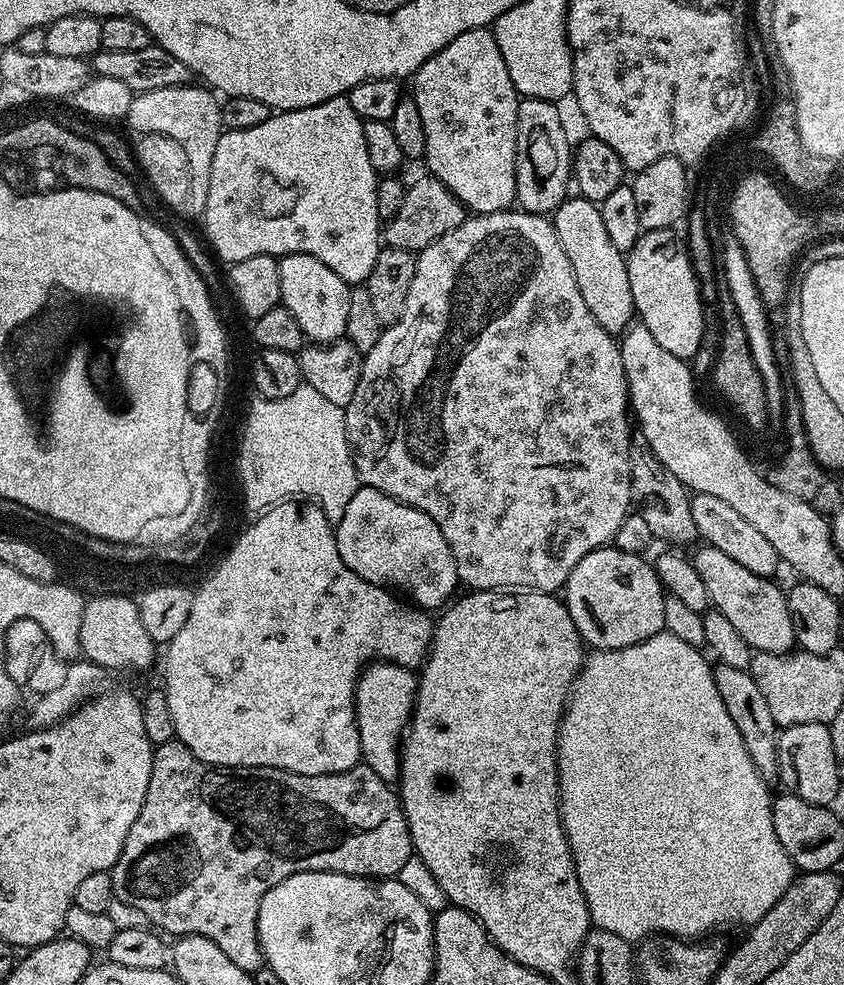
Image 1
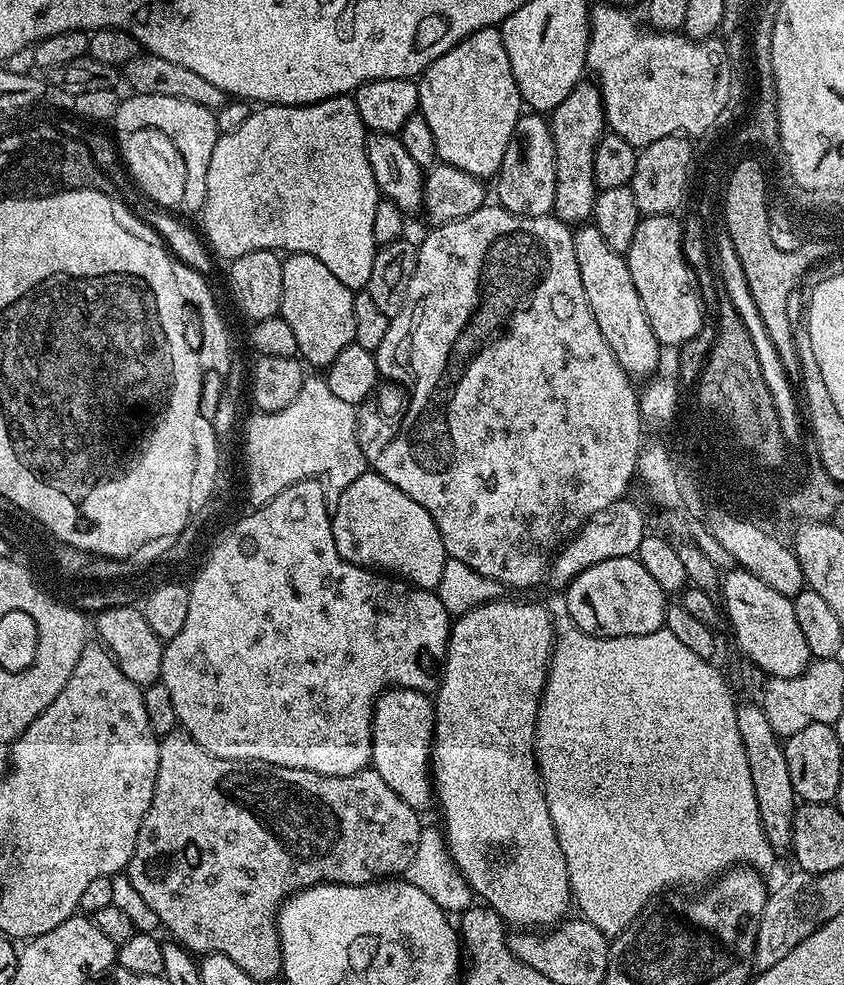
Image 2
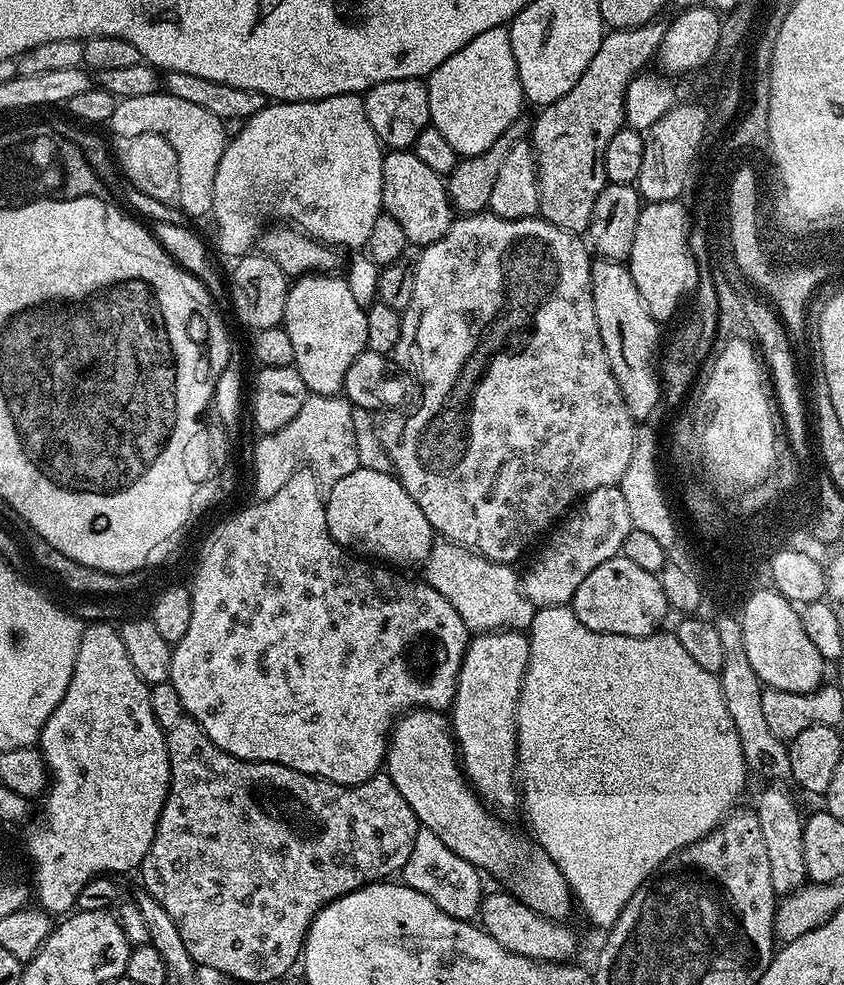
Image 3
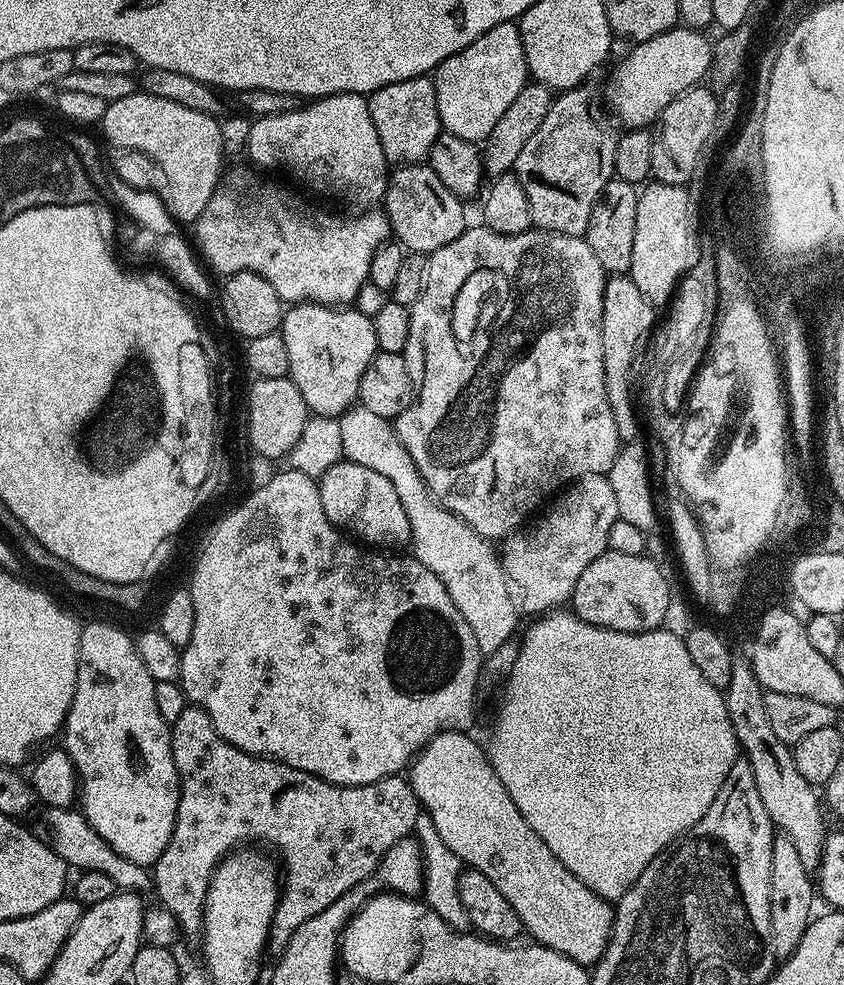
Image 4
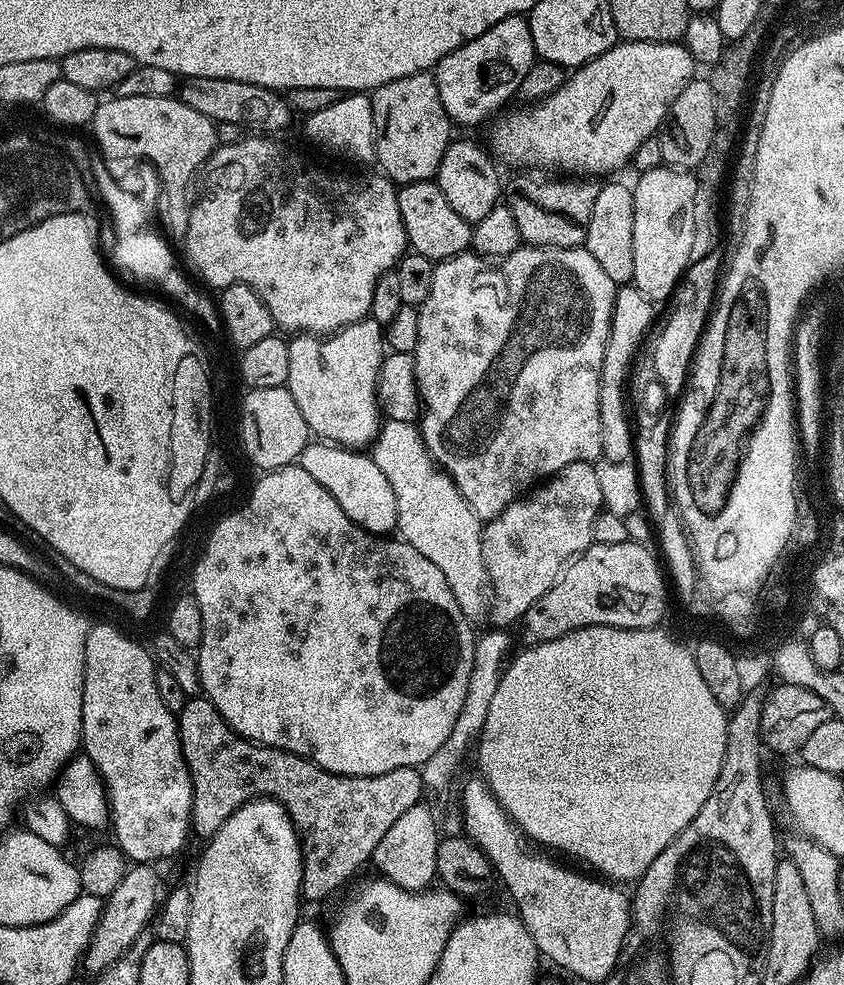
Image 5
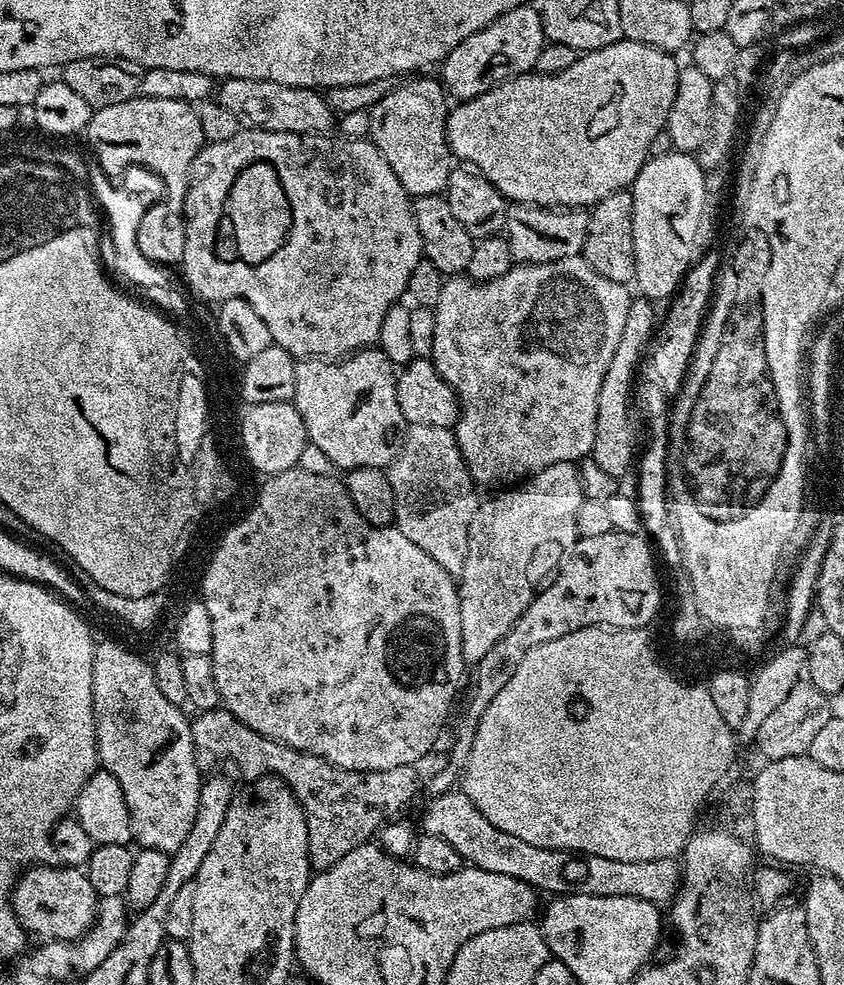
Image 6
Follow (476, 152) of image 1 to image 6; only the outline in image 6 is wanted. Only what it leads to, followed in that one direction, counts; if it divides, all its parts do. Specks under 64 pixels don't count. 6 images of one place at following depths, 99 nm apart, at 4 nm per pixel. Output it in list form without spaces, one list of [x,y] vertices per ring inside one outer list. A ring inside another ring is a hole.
[[[526,2],[494,18],[485,28],[470,34],[466,42],[458,42],[458,46],[454,46],[454,50],[450,50],[450,54],[439,65],[438,76],[445,93],[453,101],[469,100],[503,80],[533,71],[545,43],[539,11]]]

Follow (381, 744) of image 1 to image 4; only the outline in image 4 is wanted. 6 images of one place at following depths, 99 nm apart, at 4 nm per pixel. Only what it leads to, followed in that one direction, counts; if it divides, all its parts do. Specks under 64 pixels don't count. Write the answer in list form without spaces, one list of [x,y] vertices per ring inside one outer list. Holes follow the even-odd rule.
[[[467,731],[439,732],[412,761],[410,783],[421,809],[430,814],[434,830],[438,830],[442,842],[450,846],[461,865],[486,874],[486,878],[498,886],[498,891],[506,894],[506,902],[514,906],[523,931],[529,932],[535,943],[558,950],[558,954],[566,954],[566,958],[579,964],[595,966],[612,937],[613,905],[593,885],[592,889],[583,884],[572,873],[575,871],[558,859],[538,834],[534,834],[526,818],[522,818],[522,810],[514,806],[514,798],[510,798],[504,777],[497,772],[489,753],[487,756],[479,742],[468,735]]]

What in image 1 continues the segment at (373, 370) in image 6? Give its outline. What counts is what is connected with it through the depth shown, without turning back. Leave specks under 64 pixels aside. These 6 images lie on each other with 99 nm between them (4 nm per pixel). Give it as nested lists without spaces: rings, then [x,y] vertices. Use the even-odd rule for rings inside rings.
[[[290,254],[279,257],[278,278],[282,278],[280,304],[294,314],[298,326],[302,326],[305,341],[312,344],[333,344],[346,330],[346,317],[350,310],[352,288],[326,262],[318,262],[310,254]]]

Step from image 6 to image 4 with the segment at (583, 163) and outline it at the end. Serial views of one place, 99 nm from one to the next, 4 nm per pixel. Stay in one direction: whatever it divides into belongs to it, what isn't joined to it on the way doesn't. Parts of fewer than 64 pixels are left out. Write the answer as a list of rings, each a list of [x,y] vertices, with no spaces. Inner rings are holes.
[[[677,26],[668,32],[658,34],[649,40],[641,40],[635,45],[636,48],[616,69],[608,80],[608,104],[612,107],[611,115],[621,120],[625,129],[648,128],[652,123],[659,121],[662,110],[674,102],[686,90],[697,87],[709,75],[712,60],[713,41],[707,40],[703,31],[694,28]]]

